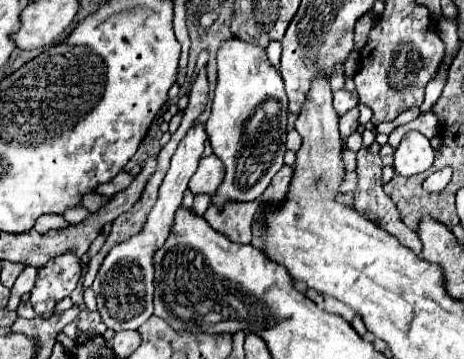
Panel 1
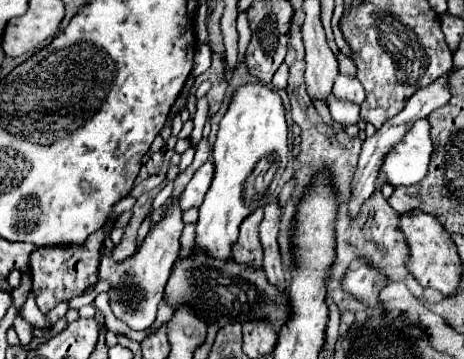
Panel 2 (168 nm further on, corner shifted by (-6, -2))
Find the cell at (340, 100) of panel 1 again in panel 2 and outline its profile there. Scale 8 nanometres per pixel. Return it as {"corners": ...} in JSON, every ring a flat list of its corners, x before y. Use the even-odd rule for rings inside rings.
{"corners":[[344,75,336,77,332,93,334,93,334,97,356,103,356,105,360,105,364,101,364,87,360,85,358,79,352,79,352,77,344,77]]}

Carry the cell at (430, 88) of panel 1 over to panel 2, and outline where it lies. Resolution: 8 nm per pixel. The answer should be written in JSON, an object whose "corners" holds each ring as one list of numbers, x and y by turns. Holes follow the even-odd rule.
{"corners":[[420,119,404,135,404,139,388,153,382,171,386,173,386,181,394,187,414,185,428,175,430,159,432,159,430,121]]}

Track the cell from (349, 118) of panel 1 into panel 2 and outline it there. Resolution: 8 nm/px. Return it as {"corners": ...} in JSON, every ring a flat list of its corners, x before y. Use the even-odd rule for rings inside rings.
{"corners":[[330,95,328,107,330,107,332,119,338,121,338,123,342,123,344,127,346,125,356,125,356,123,362,121,360,119,360,107,354,105,354,103,346,103,346,101,340,101,334,95]]}

